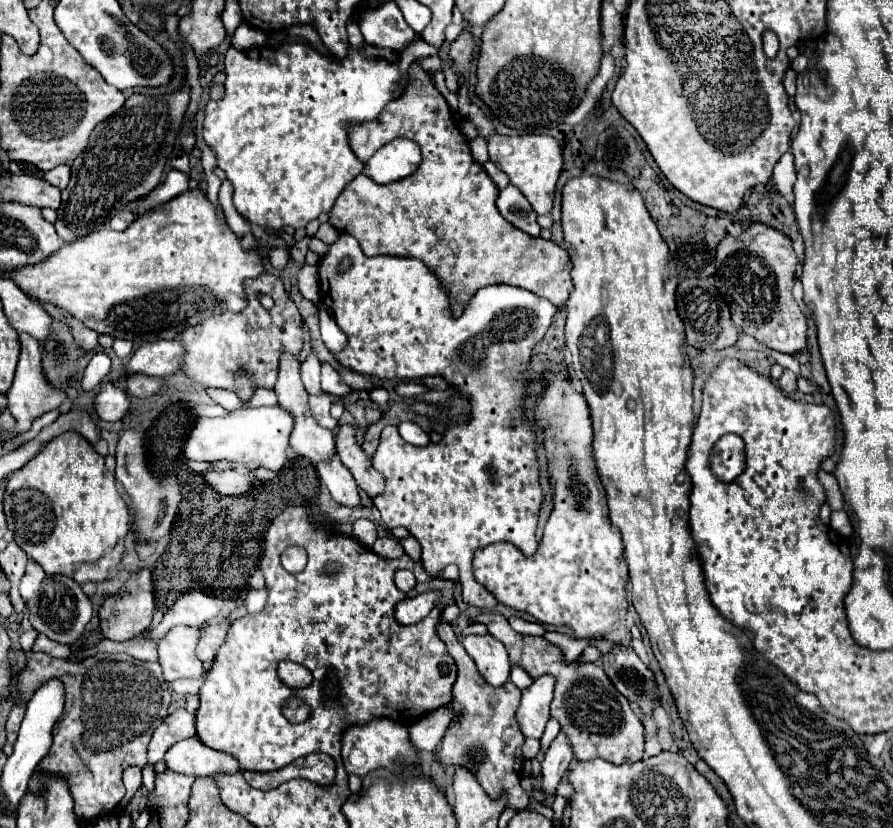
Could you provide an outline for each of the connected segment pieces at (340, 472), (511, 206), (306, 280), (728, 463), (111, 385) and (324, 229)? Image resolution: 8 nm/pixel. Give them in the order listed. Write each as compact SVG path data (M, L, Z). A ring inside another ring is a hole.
M332 457L330 461L318 463L316 469L318 469L320 479L328 487L330 495L336 499L336 503L340 503L344 507L350 507L350 509L362 507L358 485L338 457Z
M508 185L500 191L496 207L498 207L500 215L514 227L522 229L524 233L528 233L532 237L540 235L540 225L536 223L536 213L534 213L532 205L514 185Z
M304 265L300 271L298 271L298 289L302 293L304 299L316 303L320 299L320 285L318 285L318 267L312 267L312 265Z
M724 435L710 455L712 473L720 481L734 481L746 469L746 451L740 435Z
M108 381L100 387L100 393L94 399L94 409L102 421L114 423L120 421L130 407L130 397L126 389L118 387L114 381Z
M322 223L320 229L318 229L318 233L316 233L316 237L318 237L320 241L324 241L326 245L332 245L332 243L340 237L340 233L338 233L330 223Z

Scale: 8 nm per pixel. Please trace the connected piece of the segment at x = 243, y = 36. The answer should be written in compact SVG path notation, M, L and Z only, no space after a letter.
M242 23L234 35L232 35L232 41L230 45L238 51L244 51L244 49L250 49L250 47L260 47L262 43L266 41L266 33L248 25L248 23Z

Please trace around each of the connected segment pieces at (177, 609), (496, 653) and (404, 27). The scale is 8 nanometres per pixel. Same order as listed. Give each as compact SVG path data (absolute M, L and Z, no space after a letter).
M194 591L178 597L174 607L164 615L164 621L152 629L152 635L162 635L174 625L202 625L210 623L220 613L220 599L210 597L208 593Z
M490 633L486 635L468 635L462 639L464 649L476 661L480 675L492 687L500 687L510 677L510 659L506 647L494 639Z
M386 1L378 9L364 13L360 17L360 31L366 43L392 51L402 51L416 37L394 1Z

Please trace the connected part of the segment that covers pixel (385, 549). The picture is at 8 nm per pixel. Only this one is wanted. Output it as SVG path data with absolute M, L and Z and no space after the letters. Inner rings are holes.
M384 537L384 539L378 539L372 547L372 551L384 559L398 559L404 555L404 549L400 545L400 541L396 539L390 539L390 537Z

